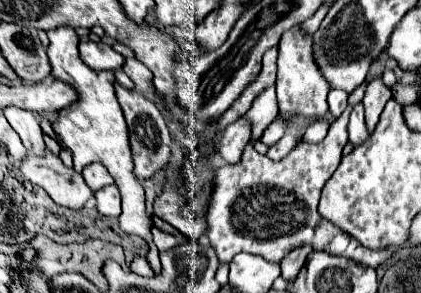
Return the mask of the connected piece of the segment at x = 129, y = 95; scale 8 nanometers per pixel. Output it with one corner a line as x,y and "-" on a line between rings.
114,83
116,87
116,97
118,103
124,111
124,119
128,125
128,135
130,135
130,147
132,147
132,159
134,159
134,175
138,179
150,179
156,171
164,169
168,159
170,159
170,145
172,145
172,137
168,133
166,121
162,117
162,111
158,109
156,103
148,101
146,97
142,97
136,91
128,91
122,85

